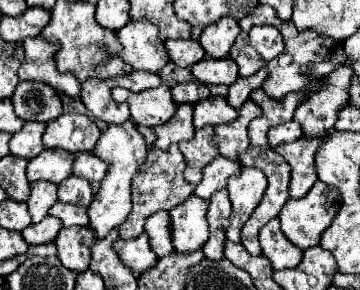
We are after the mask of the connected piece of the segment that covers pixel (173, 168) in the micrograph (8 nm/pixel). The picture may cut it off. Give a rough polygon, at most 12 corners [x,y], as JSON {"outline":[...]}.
{"outline":[[177,145],[149,149],[133,177],[133,209],[117,229],[135,239],[161,209],[185,203],[185,181]]}

